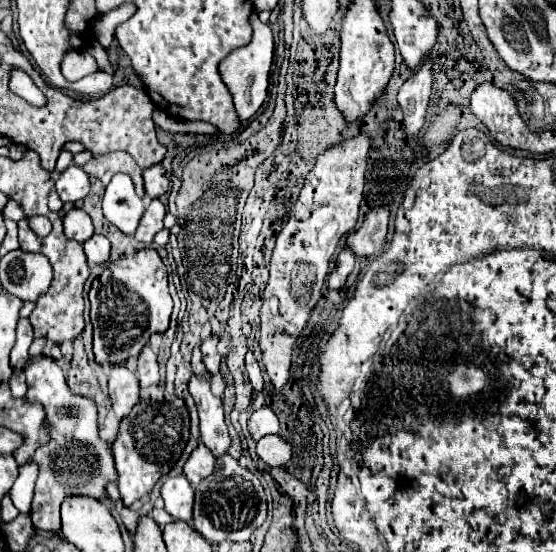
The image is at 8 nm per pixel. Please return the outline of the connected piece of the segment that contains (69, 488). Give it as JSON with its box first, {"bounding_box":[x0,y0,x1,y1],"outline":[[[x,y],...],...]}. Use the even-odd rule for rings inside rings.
{"bounding_box":[24,354,116,532],"outline":[[[42,354],[30,358],[24,366],[26,380],[28,380],[28,394],[30,402],[40,402],[46,410],[46,420],[50,424],[50,444],[40,446],[32,456],[34,462],[40,464],[40,474],[36,480],[34,500],[32,500],[32,524],[38,530],[56,532],[60,528],[60,504],[64,496],[96,496],[102,498],[106,486],[116,482],[114,460],[108,444],[100,440],[98,426],[96,426],[96,404],[88,398],[74,396],[66,386],[66,376],[60,364]]]}

